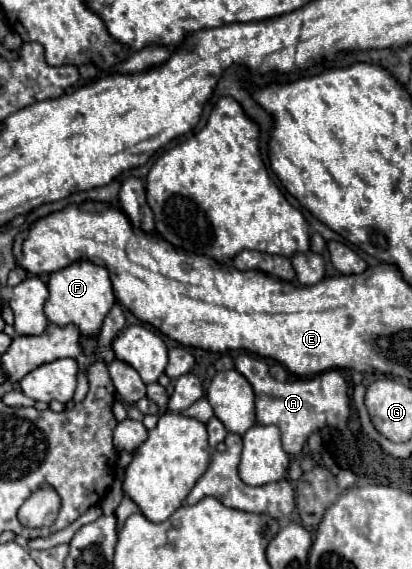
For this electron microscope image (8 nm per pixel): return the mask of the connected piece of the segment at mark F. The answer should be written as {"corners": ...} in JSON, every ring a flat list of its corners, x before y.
{"corners":[[73,261,61,271,55,271,49,277,49,299,45,301,45,315,55,325,77,325,83,335,99,333,105,315,113,307,115,293,111,287,111,279,105,267,95,265,91,261]]}

